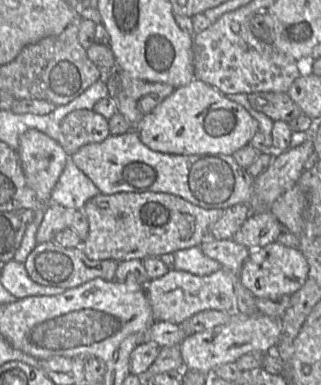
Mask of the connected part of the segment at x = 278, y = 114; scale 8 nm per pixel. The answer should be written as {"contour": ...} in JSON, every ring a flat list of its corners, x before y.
{"contour":[[259,92,247,95,251,107,272,121,290,122,304,115,286,93]]}

